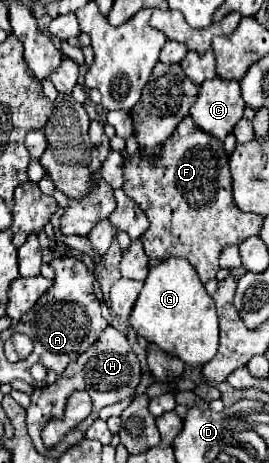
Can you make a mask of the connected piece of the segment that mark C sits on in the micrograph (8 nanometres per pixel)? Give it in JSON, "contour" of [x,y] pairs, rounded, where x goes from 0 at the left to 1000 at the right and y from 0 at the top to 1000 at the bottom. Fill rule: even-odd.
{"contour":[[[799,164],[799,173],[770,173],[770,181],[740,190],[732,220],[710,229],[703,246],[762,289],[829,307],[896,259],[903,238],[911,225],[888,177],[822,177]]]}

